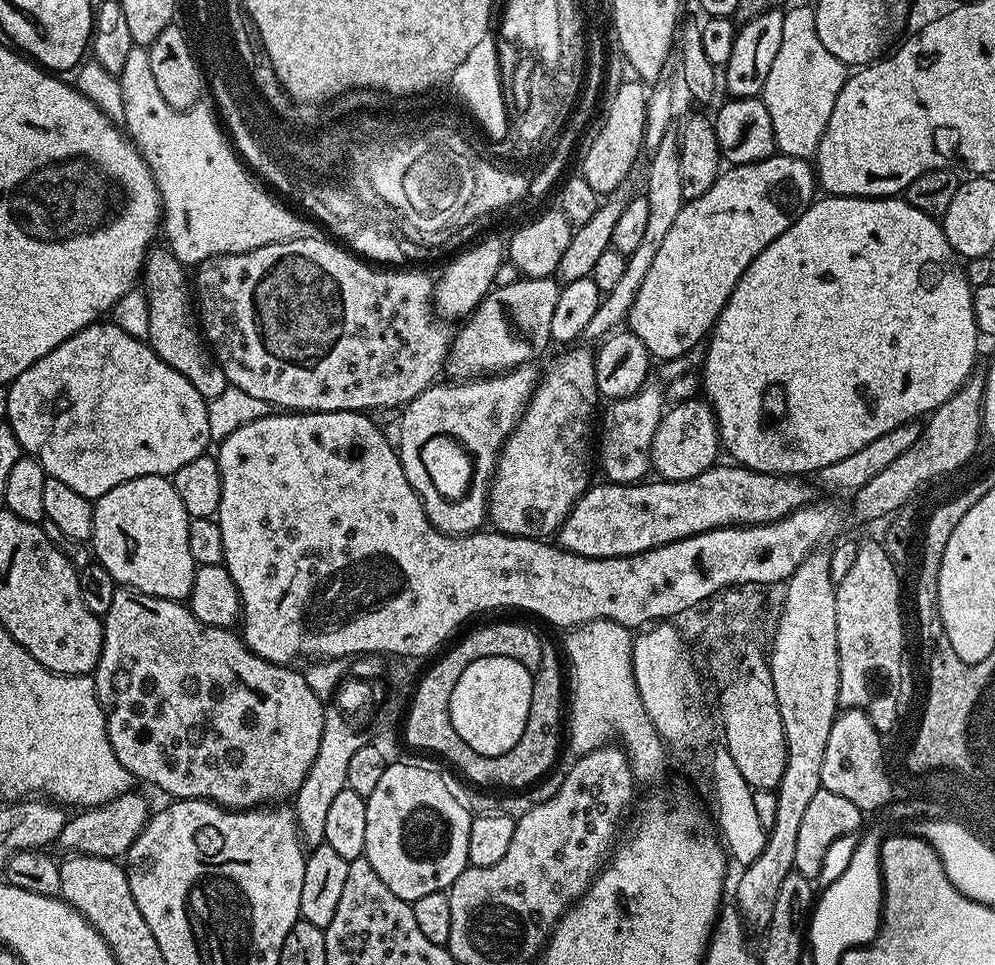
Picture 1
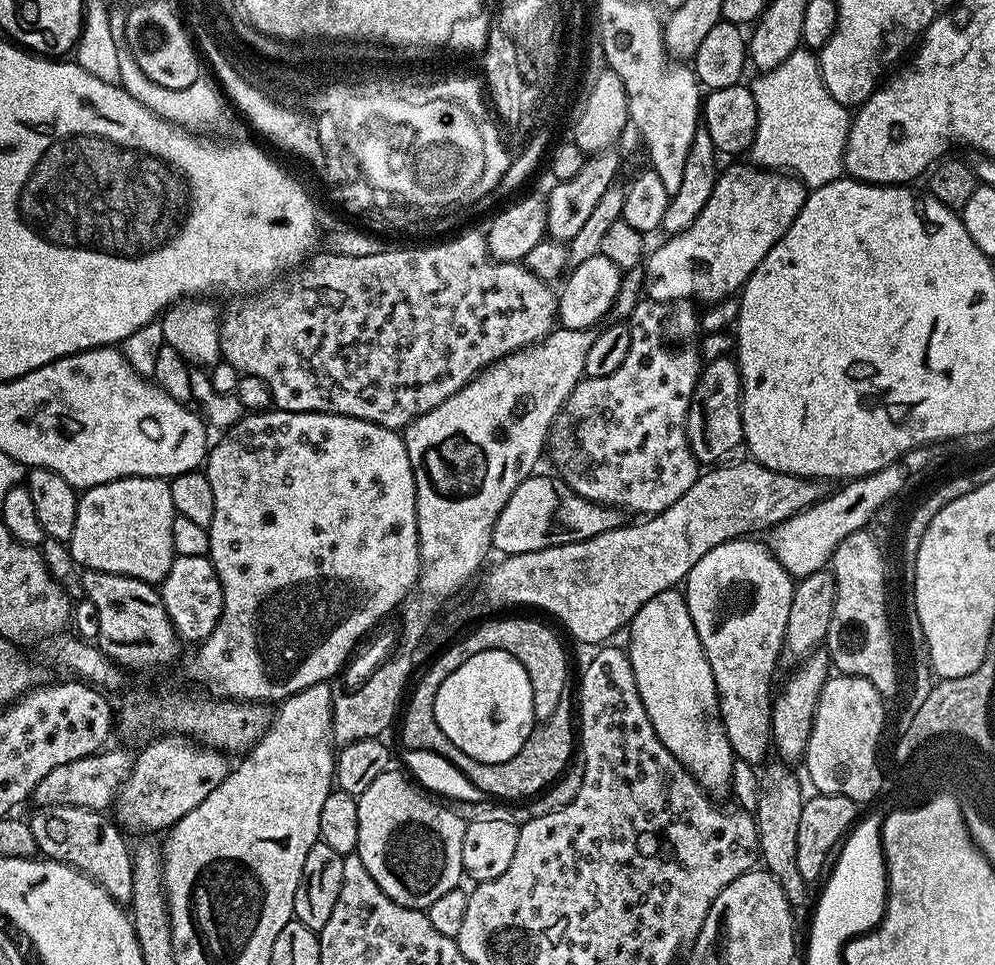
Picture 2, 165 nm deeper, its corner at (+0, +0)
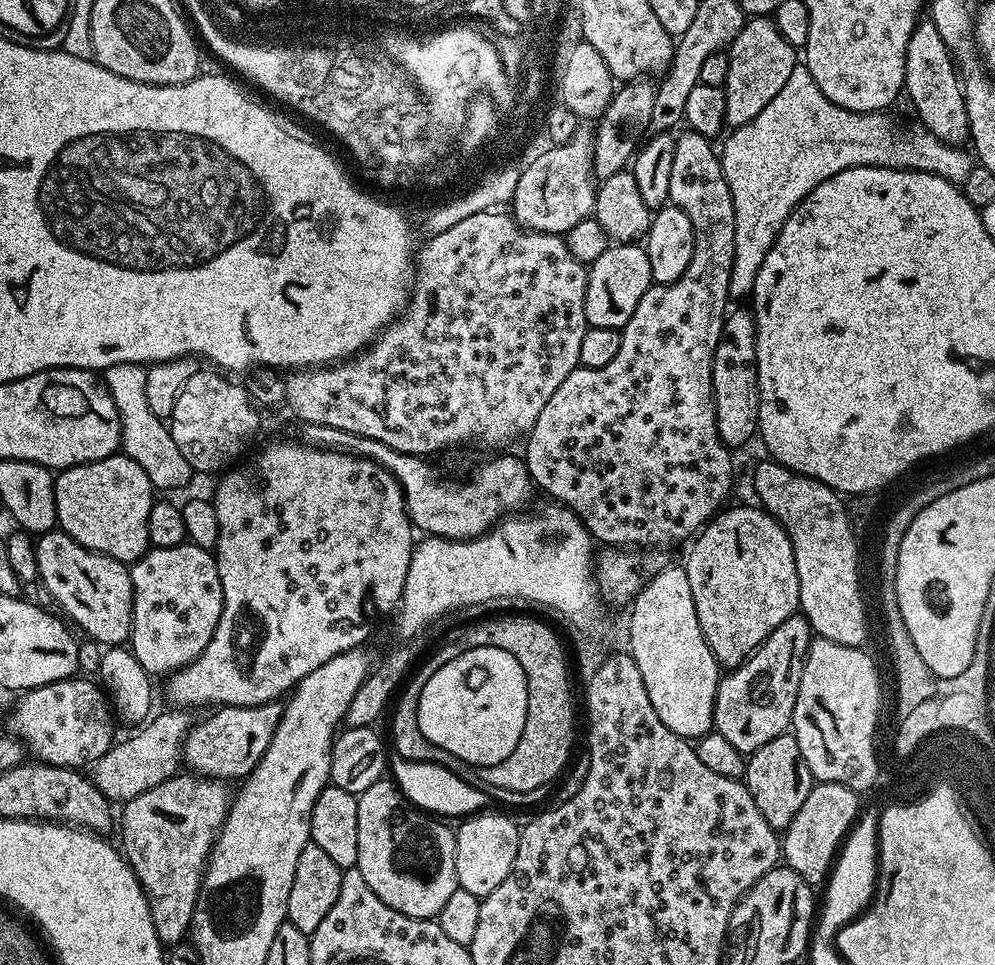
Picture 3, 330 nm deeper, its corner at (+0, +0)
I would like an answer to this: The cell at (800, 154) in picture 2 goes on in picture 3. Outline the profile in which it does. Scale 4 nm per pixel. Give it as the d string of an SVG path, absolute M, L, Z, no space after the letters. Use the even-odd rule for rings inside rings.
M797 63L796 69L790 74L790 79L786 81L786 86L782 86L782 90L778 90L778 94L774 94L771 102L766 102L766 110L762 110L762 114L758 114L758 118L754 118L750 122L746 122L740 128L733 128L727 133L728 141L724 144L724 152L719 153L720 165L724 171L726 182L730 186L730 194L734 198L734 266L730 274L730 286L728 287L729 297L733 301L751 297L752 287L754 286L754 278L758 278L758 269L761 268L762 262L766 262L766 254L770 250L770 246L774 246L774 242L778 238L778 234L782 230L784 223L788 221L788 215L804 201L818 186L822 186L822 182L826 182L830 178L834 178L834 174L842 174L842 170L847 168L905 168L908 172L925 172L926 174L934 174L938 178L946 178L946 182L957 186L963 186L966 182L966 174L970 174L970 170L974 167L973 157L970 155L967 147L958 144L947 144L938 138L934 138L934 134L930 134L922 126L916 126L911 132L908 128L899 128L892 120L874 120L871 115L862 112L851 112L843 109L842 106L835 105L829 100L818 88L818 84L814 80L810 70L807 69L805 63Z

